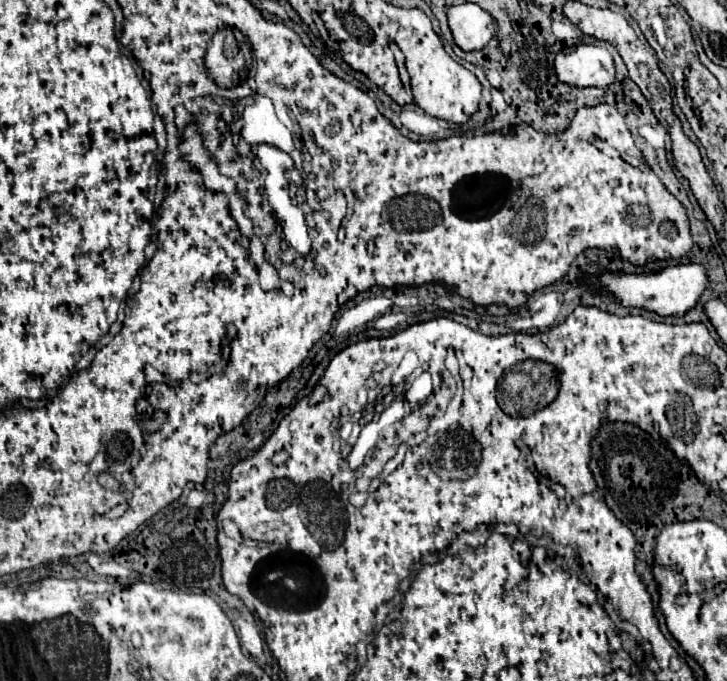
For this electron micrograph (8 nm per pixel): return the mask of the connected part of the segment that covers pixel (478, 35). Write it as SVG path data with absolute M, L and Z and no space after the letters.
M457 4L447 10L447 24L455 44L465 50L481 50L497 32L497 22L477 4Z

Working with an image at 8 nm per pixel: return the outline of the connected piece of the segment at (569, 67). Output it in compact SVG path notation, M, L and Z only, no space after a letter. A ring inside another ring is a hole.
M577 44L561 50L555 56L555 72L559 82L577 88L607 88L615 82L611 54L593 44Z

